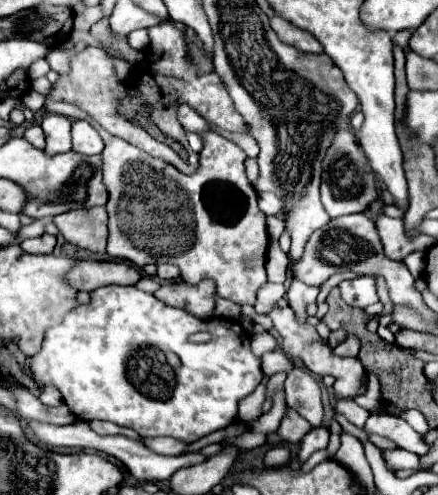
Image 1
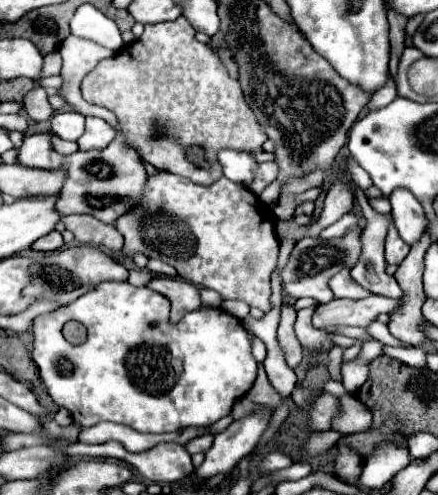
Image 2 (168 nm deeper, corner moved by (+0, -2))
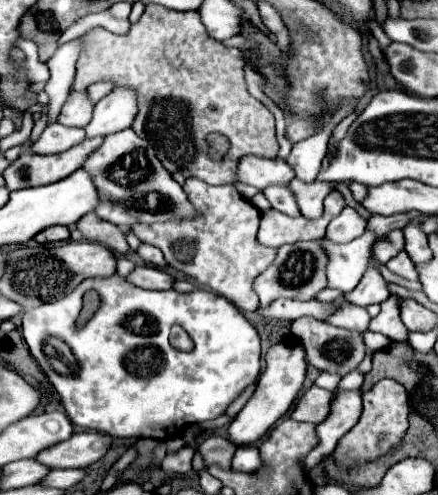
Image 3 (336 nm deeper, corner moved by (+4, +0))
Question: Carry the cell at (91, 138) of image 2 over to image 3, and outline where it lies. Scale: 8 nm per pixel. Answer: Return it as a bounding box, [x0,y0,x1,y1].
[86,87,138,135]

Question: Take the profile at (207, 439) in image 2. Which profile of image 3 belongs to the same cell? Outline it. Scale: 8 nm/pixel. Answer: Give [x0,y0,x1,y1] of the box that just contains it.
[198,435,238,469]

